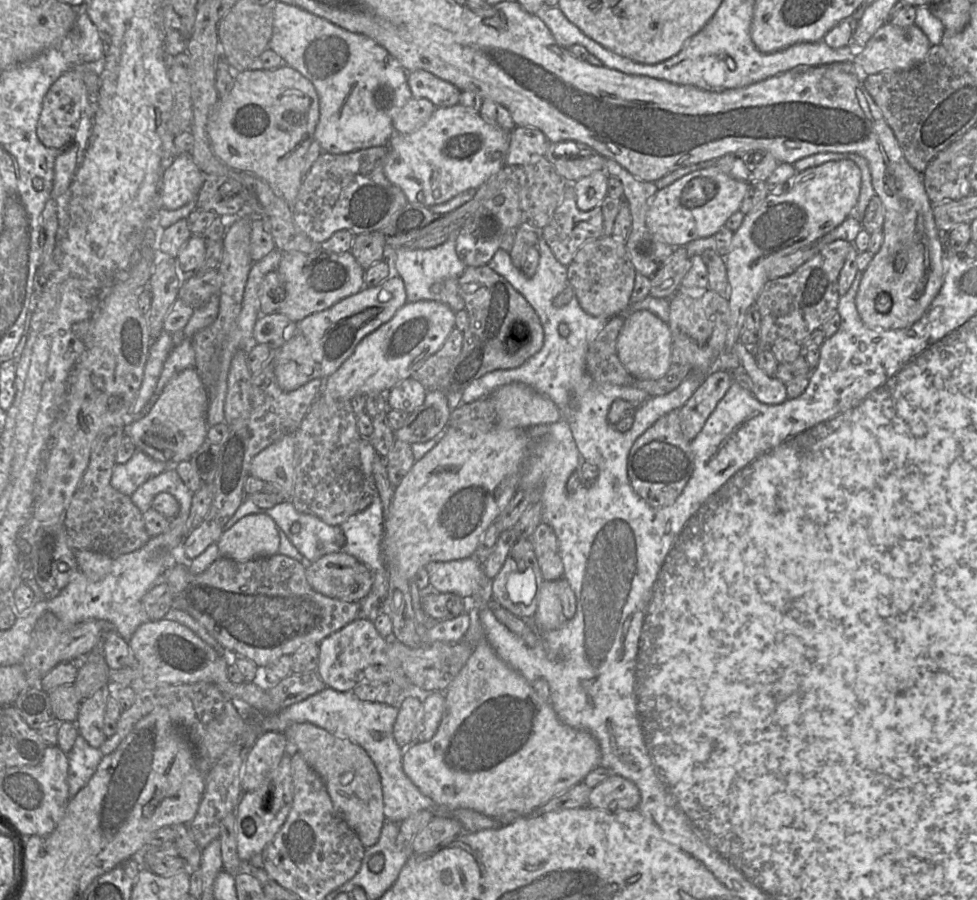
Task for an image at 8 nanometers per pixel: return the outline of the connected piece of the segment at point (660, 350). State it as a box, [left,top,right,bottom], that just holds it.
[616,310,672,380]

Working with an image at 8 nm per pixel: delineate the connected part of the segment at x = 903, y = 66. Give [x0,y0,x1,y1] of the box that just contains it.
[852,23,930,76]

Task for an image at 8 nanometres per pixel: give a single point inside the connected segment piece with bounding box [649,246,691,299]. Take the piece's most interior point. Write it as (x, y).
(666, 281)

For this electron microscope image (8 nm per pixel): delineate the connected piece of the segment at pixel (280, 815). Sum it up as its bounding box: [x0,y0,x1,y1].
[236,754,293,862]

